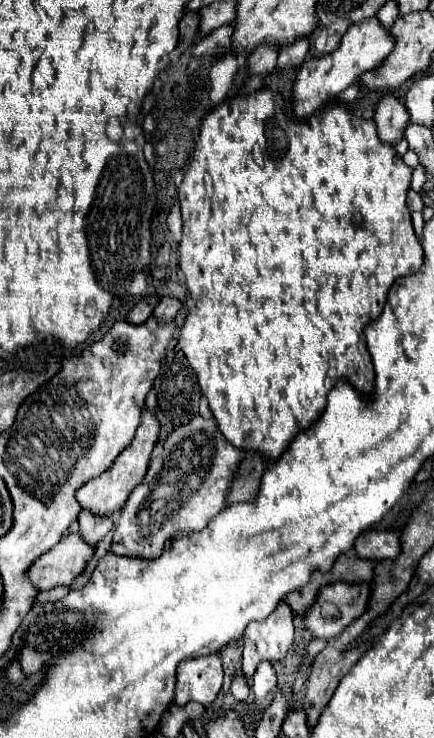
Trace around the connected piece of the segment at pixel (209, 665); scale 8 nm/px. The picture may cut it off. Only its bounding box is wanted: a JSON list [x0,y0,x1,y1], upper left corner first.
[176,654,222,706]

